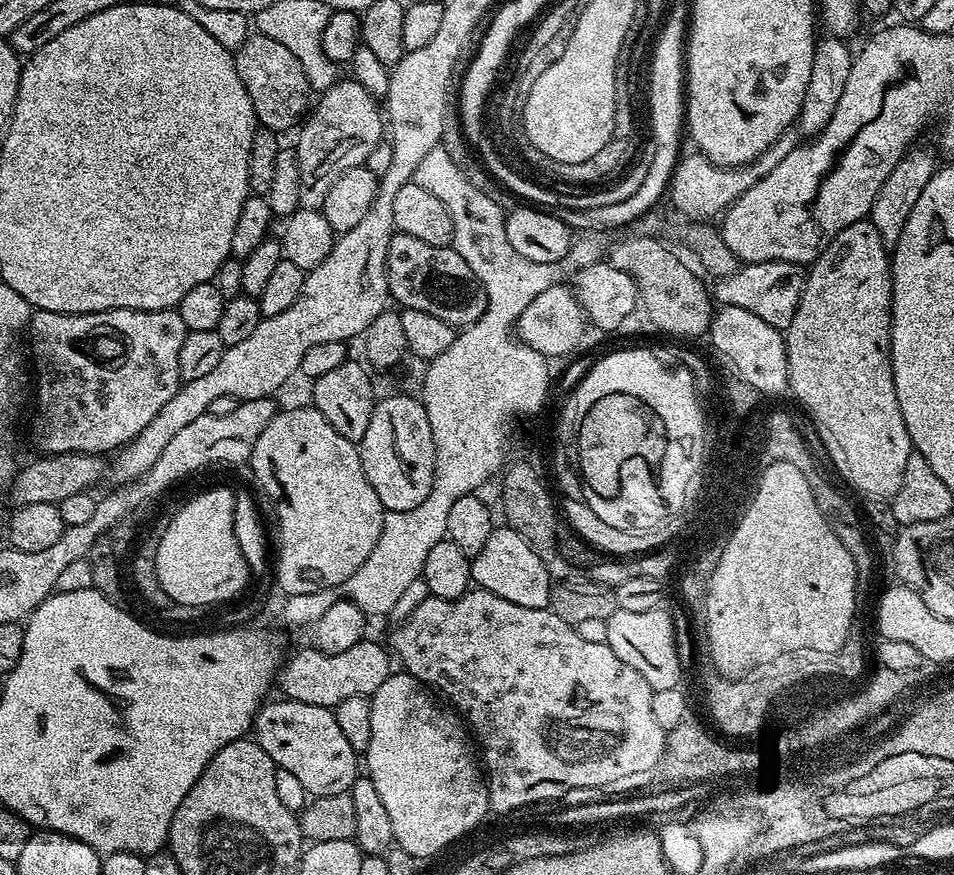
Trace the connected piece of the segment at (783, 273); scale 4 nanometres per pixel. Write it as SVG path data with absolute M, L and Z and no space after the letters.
M754 262L737 267L734 274L721 276L711 285L711 299L720 306L742 306L750 310L750 314L758 314L762 322L770 322L770 326L787 330L794 318L794 310L802 298L802 290L806 272L794 262Z

